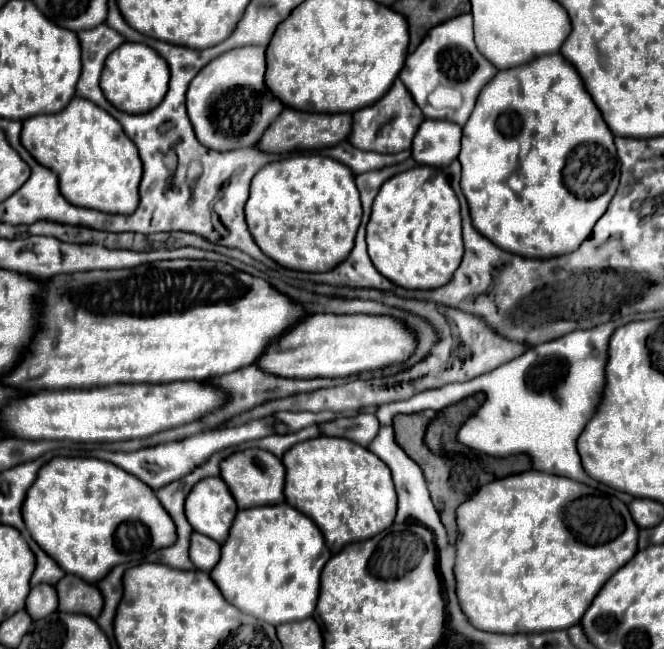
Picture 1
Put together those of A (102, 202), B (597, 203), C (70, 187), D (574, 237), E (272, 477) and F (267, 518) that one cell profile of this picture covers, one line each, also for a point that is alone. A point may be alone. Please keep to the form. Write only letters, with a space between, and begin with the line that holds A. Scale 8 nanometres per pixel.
A C
B D
E
F

